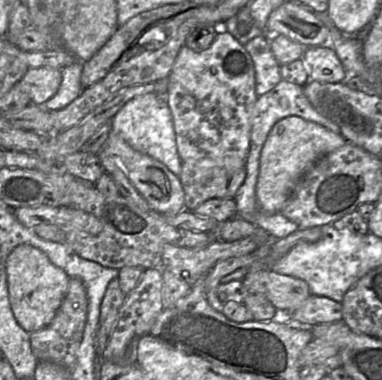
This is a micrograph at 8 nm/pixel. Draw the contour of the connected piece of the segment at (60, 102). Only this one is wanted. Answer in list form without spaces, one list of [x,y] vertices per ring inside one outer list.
[[[81,61],[63,68],[62,81],[57,93],[41,107],[50,111],[62,110],[78,98],[84,90],[81,85],[81,74]]]

